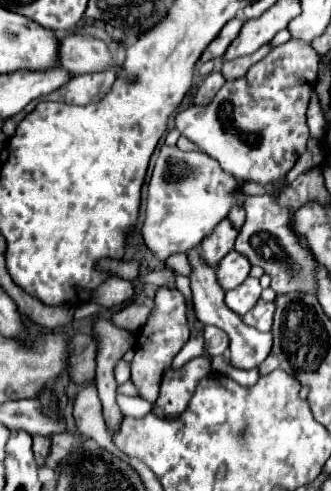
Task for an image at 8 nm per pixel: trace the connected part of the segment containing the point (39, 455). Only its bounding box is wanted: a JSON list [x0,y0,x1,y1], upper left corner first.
[32,435,52,467]

